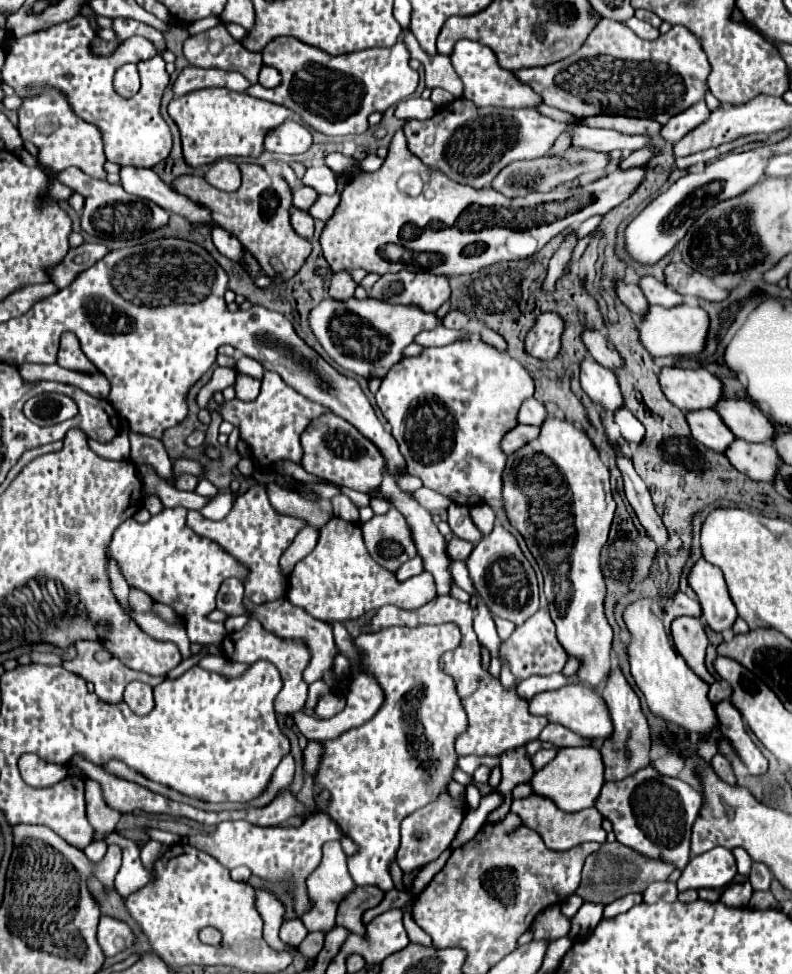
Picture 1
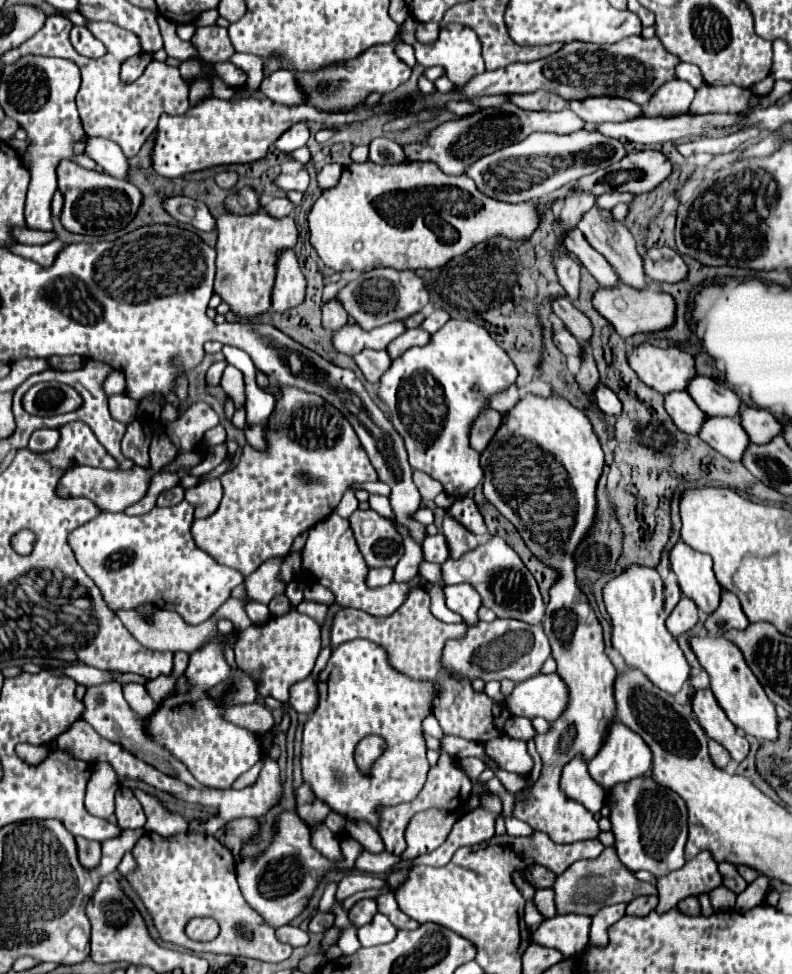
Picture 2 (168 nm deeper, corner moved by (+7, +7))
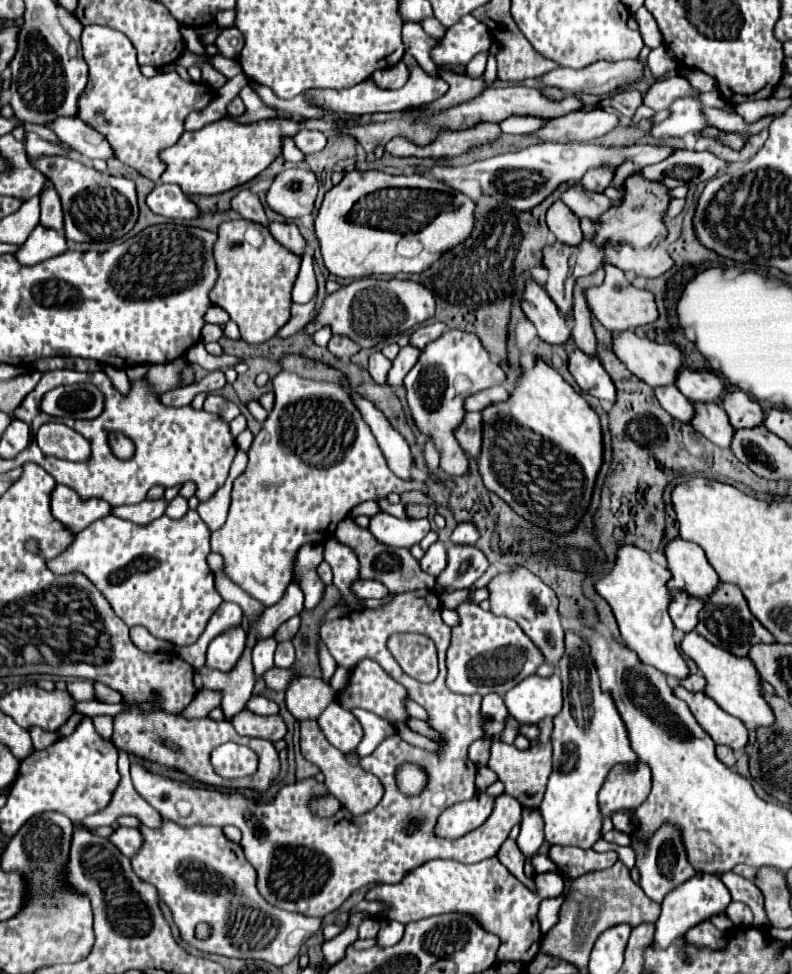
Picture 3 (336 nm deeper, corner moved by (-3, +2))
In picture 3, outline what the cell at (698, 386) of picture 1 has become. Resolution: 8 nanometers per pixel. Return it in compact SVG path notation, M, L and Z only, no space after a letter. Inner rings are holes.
M623 331L619 337L615 335L613 351L627 369L649 387L675 385L677 369L683 365L681 351L673 343L659 345L645 337L637 337L633 331Z

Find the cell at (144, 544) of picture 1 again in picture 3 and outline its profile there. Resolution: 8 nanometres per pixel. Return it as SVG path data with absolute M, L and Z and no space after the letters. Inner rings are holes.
M193 509L181 517L181 521L171 521L167 515L163 515L149 525L135 525L127 519L109 515L77 533L69 549L57 559L51 559L47 565L53 569L53 573L85 573L85 577L89 577L107 597L117 617L121 617L129 627L143 625L159 639L167 639L175 645L191 645L199 639L207 621L223 603L223 597L213 585L213 573L207 565L207 555L211 551L209 535L209 527L201 521L201 517L197 517L197 511Z

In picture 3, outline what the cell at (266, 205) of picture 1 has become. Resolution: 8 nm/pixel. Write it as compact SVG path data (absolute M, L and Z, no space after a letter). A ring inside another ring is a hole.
M315 297L305 303L305 305L297 305L291 303L291 319L287 321L287 325L283 325L283 329L279 331L279 337L289 337L293 333L297 333L299 329L303 329L311 319L313 319L313 311L315 311Z

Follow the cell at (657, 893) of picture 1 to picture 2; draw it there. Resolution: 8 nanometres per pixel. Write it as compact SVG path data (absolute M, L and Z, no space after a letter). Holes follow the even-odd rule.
M639 896L627 906L629 916L647 916L651 910L655 910L657 896Z

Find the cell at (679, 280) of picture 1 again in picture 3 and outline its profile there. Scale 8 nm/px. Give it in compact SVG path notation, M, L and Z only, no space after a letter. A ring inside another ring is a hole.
M633 175L625 183L623 201L613 203L613 209L601 217L595 241L583 241L579 247L565 247L557 243L543 251L543 265L549 271L545 289L565 317L569 317L573 311L575 279L593 273L597 267L601 267L603 261L619 267L621 271L633 271L641 277L661 277L665 271L673 269L675 261L669 257L663 245L667 235L663 225L663 213L667 209L667 203L667 189L661 183L645 181L639 175ZM559 251L563 255L559 255Z

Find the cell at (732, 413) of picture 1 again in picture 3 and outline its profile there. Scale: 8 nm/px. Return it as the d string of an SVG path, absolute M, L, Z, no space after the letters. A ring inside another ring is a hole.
M687 367L679 369L675 387L689 399L689 401L713 401L721 403L721 397L729 393L725 383L711 371L689 371Z

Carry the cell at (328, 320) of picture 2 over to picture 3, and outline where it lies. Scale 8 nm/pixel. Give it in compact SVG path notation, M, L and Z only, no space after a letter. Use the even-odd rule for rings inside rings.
M333 335L329 341L329 351L341 359L349 359L351 355L355 355L361 347L355 341L349 341L349 337L341 337L341 335Z

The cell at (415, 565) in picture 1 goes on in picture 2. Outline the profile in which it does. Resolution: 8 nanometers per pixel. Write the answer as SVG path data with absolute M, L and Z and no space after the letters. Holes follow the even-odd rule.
M375 568L375 570L369 570L367 572L367 586L369 588L385 586L391 580L393 580L393 570L389 570L389 568Z

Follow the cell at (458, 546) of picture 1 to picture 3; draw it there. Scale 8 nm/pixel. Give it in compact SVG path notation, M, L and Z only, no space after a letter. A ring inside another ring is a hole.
M441 541L433 543L433 545L427 549L425 557L423 557L419 563L421 563L421 569L423 569L425 573L429 573L429 575L433 575L433 577L439 577L439 573L441 573L441 571L445 569L445 565L447 565L445 545L443 545Z

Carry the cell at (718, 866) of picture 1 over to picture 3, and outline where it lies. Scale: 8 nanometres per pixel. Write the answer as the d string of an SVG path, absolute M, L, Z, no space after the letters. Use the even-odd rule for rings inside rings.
M695 875L689 881L685 881L685 885L679 885L677 889L673 889L673 893L669 893L665 897L665 901L661 903L661 915L657 919L657 929L655 929L655 947L665 949L673 939L681 937L687 933L689 927L709 919L713 913L721 913L725 911L725 907L729 905L731 897L729 897L729 889L725 889L723 881L717 875Z

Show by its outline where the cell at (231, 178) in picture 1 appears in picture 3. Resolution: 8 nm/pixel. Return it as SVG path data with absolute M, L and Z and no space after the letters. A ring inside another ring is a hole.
M241 189L233 199L231 199L231 209L237 211L243 219L251 219L251 221L259 221L263 225L267 225L267 217L263 211L263 205L259 203L259 197L255 193L251 193L249 189Z

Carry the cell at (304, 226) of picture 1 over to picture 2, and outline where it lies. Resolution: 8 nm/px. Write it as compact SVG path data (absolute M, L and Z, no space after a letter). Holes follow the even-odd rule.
M255 212L247 216L223 214L217 218L217 274L215 274L215 294L229 304L237 318L249 320L265 314L271 308L271 290L275 282L275 266L279 254L297 244L297 226L291 216L287 220L271 220L265 212Z

